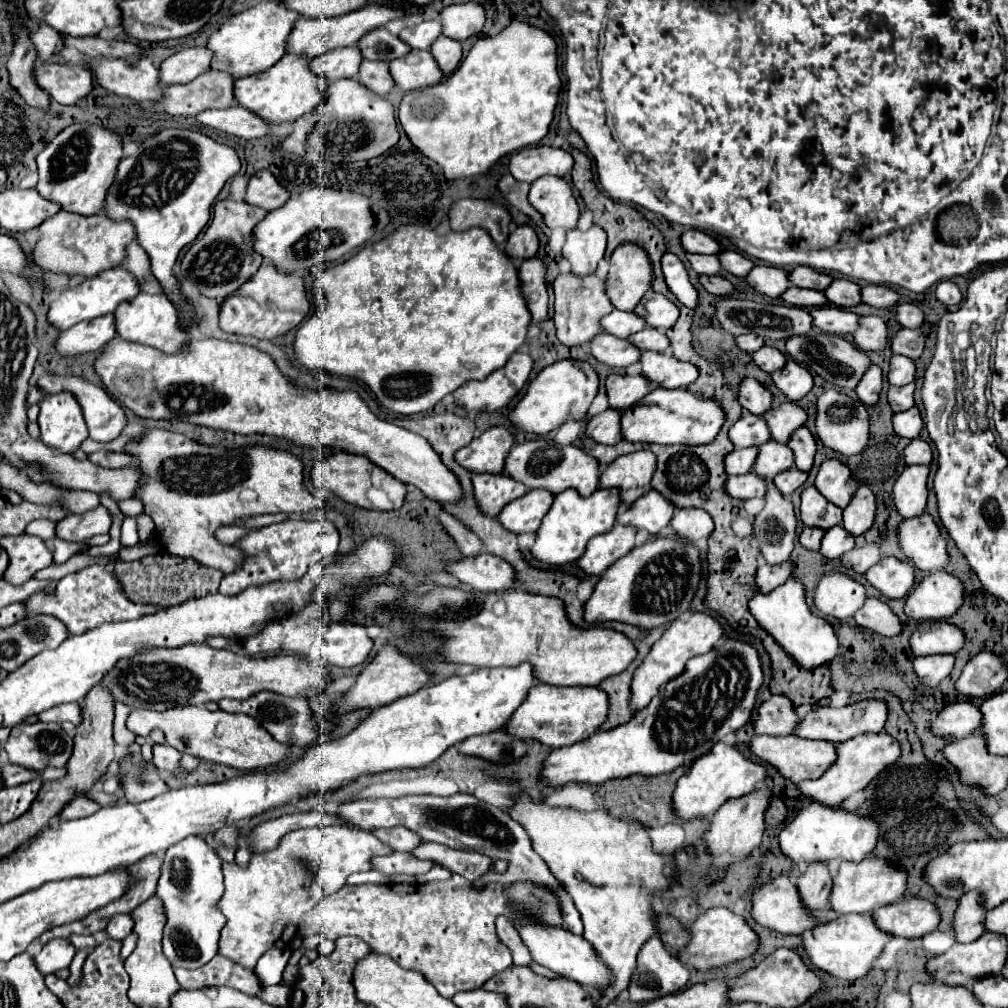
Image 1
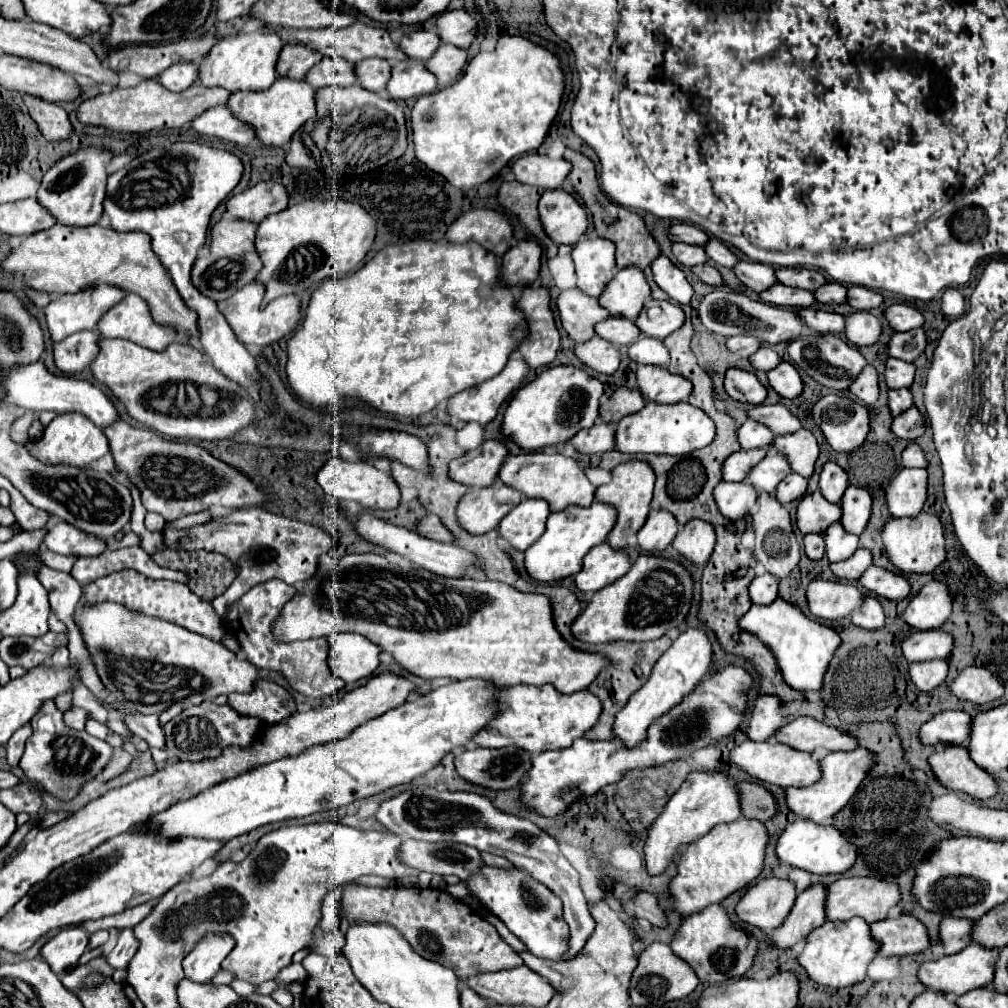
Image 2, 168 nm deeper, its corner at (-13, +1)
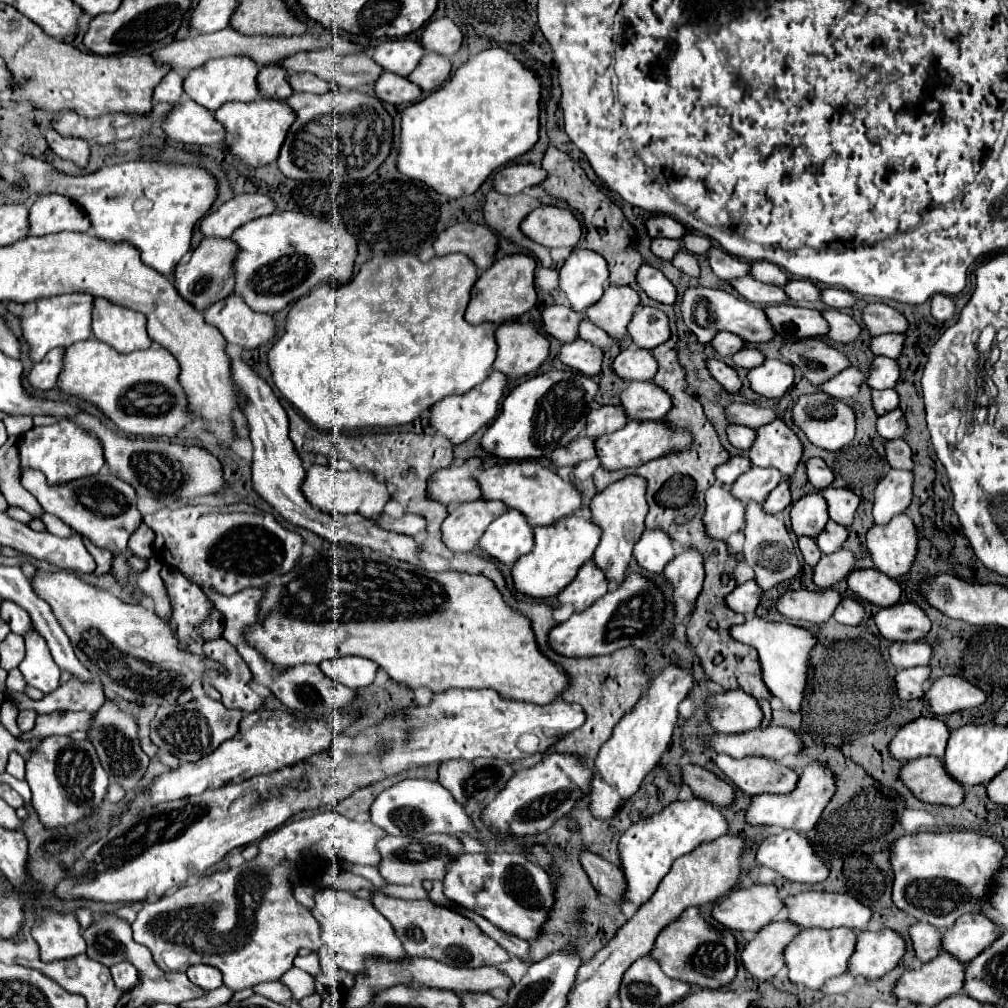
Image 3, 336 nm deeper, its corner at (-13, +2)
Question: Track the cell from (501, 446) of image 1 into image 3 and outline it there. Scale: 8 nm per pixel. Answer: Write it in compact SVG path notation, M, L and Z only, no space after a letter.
M471 457L459 467L453 465L447 469L439 469L429 477L429 497L445 505L479 499L481 489L477 489L477 479L473 475L481 469L481 465L481 457Z

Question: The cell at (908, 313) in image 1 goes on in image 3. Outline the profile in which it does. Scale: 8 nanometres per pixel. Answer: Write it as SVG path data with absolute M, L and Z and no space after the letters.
M885 303L867 305L863 311L863 323L873 337L883 333L905 333L909 327L905 315Z

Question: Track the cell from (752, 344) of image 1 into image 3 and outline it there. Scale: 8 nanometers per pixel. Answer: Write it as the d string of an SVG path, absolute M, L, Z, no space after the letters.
M721 331L721 333L715 335L711 345L719 355L733 355L733 353L737 353L737 351L741 351L745 347L745 341L741 341L741 337L737 337L735 333Z

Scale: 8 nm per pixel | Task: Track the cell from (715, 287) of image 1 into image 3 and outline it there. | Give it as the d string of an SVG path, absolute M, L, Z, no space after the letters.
M683 251L683 253L677 253L677 257L671 261L679 271L683 271L683 273L687 273L689 277L699 277L699 273L701 273L701 269L699 269L699 261L697 261L697 257L693 255L693 253L689 253L689 251Z

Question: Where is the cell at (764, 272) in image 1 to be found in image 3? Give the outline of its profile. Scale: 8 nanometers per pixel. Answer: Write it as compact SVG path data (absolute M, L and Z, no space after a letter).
M713 247L711 253L709 253L709 263L711 263L711 269L713 273L719 277L719 279L725 279L725 281L731 281L735 277L745 277L749 275L749 263L743 261L743 259L737 259L737 257L731 257L729 253L725 253L723 249L719 247Z

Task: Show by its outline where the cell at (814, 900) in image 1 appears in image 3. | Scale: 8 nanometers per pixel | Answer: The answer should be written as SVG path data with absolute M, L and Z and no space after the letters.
M785 917L765 925L741 953L745 969L763 981L773 979L773 975L785 965L781 957L781 953L785 953L785 945L789 945L797 933L801 933L801 929L797 929L797 925L789 925Z

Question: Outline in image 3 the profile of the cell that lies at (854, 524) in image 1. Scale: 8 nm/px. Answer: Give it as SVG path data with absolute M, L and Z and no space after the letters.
M827 487L823 497L829 503L829 517L839 525L851 527L859 507L859 497L847 487Z

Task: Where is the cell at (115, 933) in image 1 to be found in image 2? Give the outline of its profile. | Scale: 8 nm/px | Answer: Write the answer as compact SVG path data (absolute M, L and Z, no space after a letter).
M125 928L119 934L117 946L105 956L105 960L113 970L125 970L129 966L131 958L135 956L135 952L137 952L137 940L133 938L133 930Z

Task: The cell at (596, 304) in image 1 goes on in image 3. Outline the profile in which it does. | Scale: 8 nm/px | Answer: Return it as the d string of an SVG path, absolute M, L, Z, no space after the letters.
M551 305L543 311L543 333L557 337L563 343L577 339L577 325L583 321L583 313L573 313L567 305Z

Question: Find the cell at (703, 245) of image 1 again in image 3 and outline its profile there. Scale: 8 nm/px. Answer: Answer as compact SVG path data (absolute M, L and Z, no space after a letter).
M661 215L661 217L653 217L649 219L647 223L647 231L651 237L667 237L667 239L681 239L685 237L687 229L675 221L673 217L667 217L667 215Z

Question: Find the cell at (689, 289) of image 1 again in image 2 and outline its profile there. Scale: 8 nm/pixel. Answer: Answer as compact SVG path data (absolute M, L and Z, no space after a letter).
M659 256L657 260L653 260L651 270L653 270L655 284L669 298L673 298L679 304L689 304L689 300L693 296L693 288L689 288L689 282L687 282L685 274L677 266L673 266L669 258Z

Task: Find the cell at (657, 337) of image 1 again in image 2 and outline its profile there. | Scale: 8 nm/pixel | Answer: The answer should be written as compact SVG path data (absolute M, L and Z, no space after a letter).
M639 338L635 344L629 346L627 356L635 364L651 364L651 366L669 366L669 352L665 350L663 342L657 342L655 338Z

